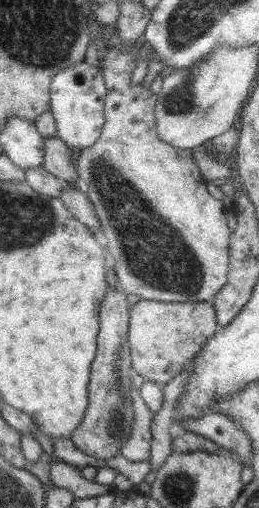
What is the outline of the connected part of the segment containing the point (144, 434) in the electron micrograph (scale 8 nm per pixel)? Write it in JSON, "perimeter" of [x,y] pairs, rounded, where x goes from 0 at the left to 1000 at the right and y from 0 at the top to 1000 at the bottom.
{"perimeter":[[[533,768],[506,772],[521,825],[502,862],[486,866],[463,894],[502,909],[548,909],[583,902],[583,835],[591,811],[552,789]]]}

